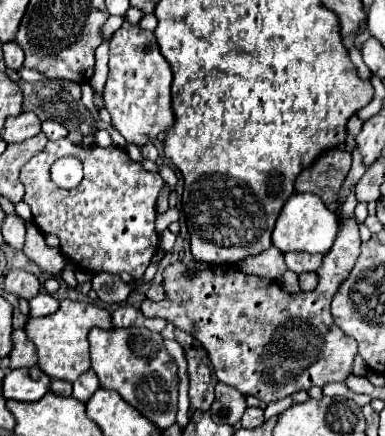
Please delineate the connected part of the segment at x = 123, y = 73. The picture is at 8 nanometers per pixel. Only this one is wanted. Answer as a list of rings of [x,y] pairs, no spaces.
[[[124,17],[122,27],[110,41],[110,73],[104,85],[104,103],[112,115],[112,125],[128,143],[142,147],[148,141],[154,141],[160,131],[172,127],[174,113],[170,107],[170,85],[172,71],[160,53],[154,33],[140,29],[140,25],[132,25]]]

